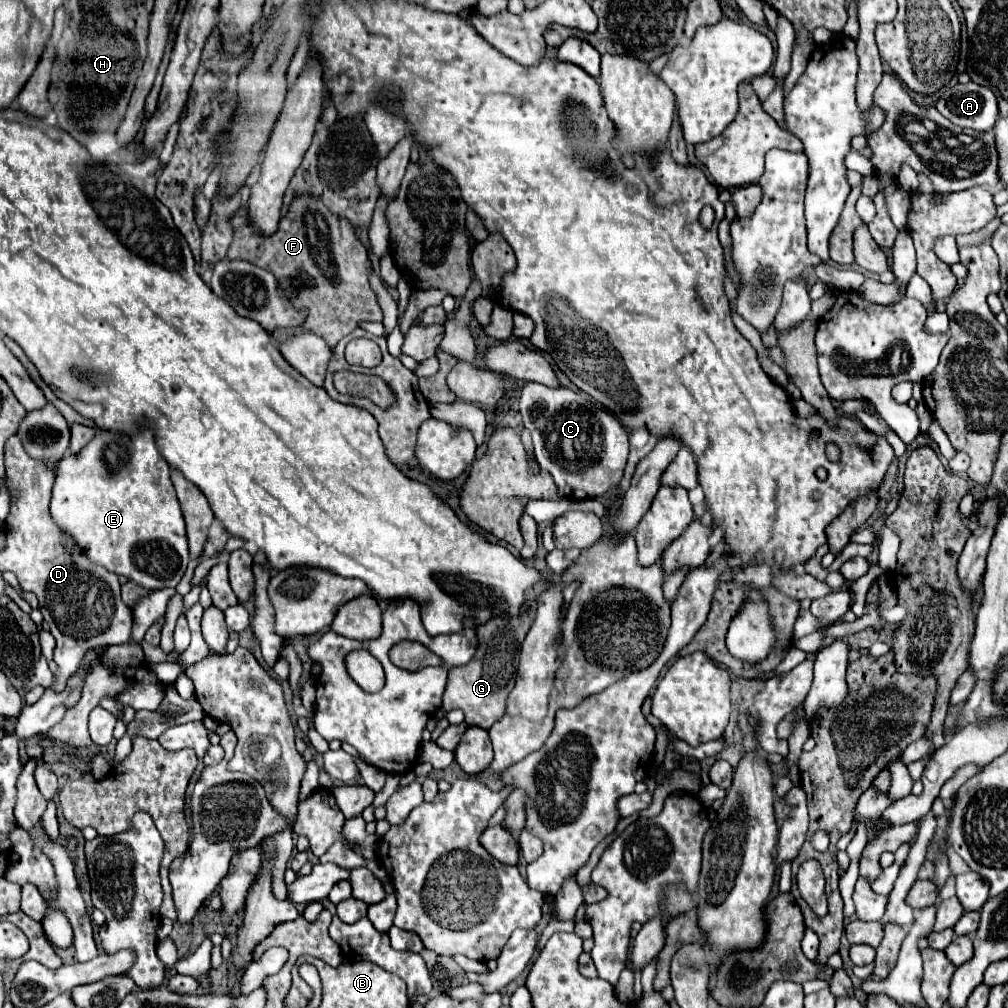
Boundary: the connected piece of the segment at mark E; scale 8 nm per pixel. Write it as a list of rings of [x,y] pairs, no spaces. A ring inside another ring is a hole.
[[[140,429],[132,435],[98,431],[92,443],[76,455],[66,455],[56,467],[50,513],[54,523],[68,531],[84,549],[88,559],[104,565],[108,571],[124,575],[148,589],[176,587],[188,565],[186,525],[170,481],[170,467],[162,459],[154,433]]]

